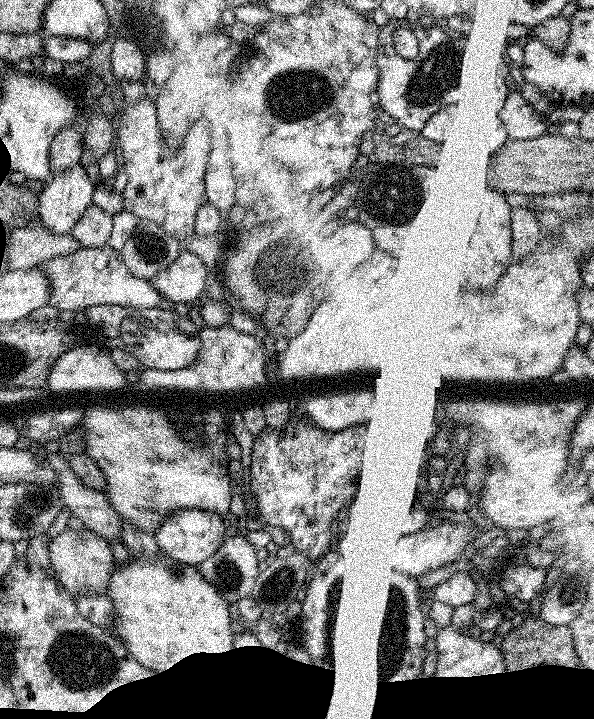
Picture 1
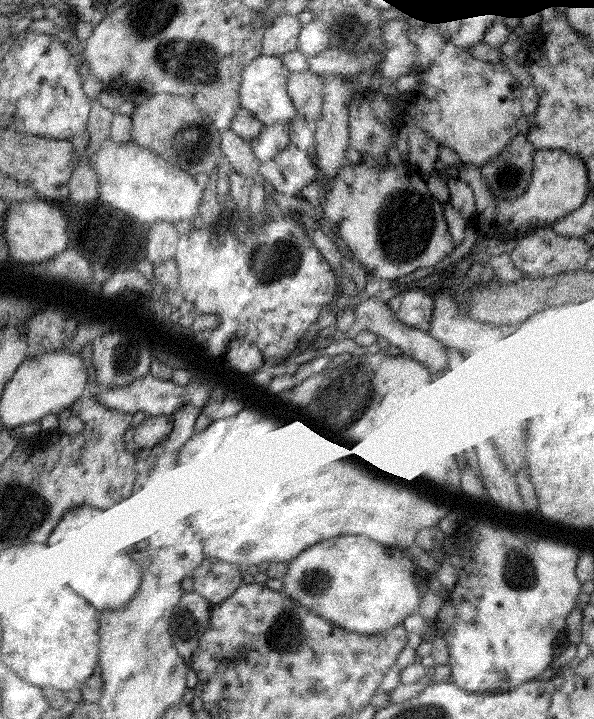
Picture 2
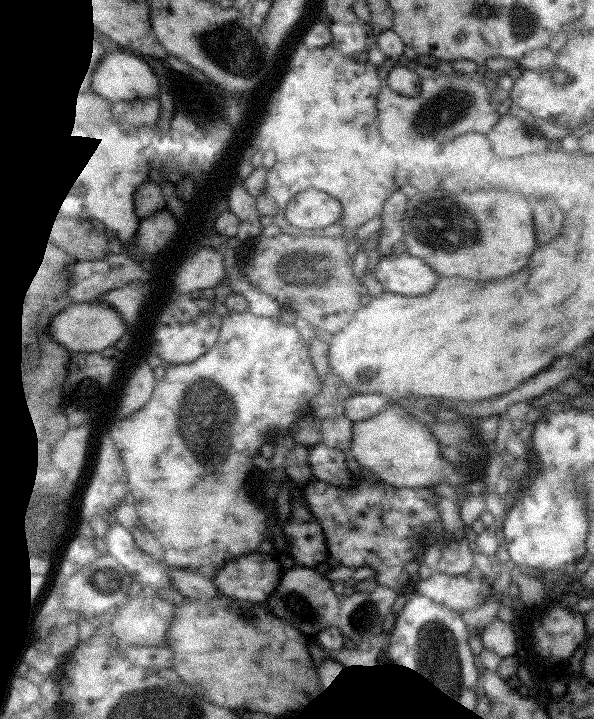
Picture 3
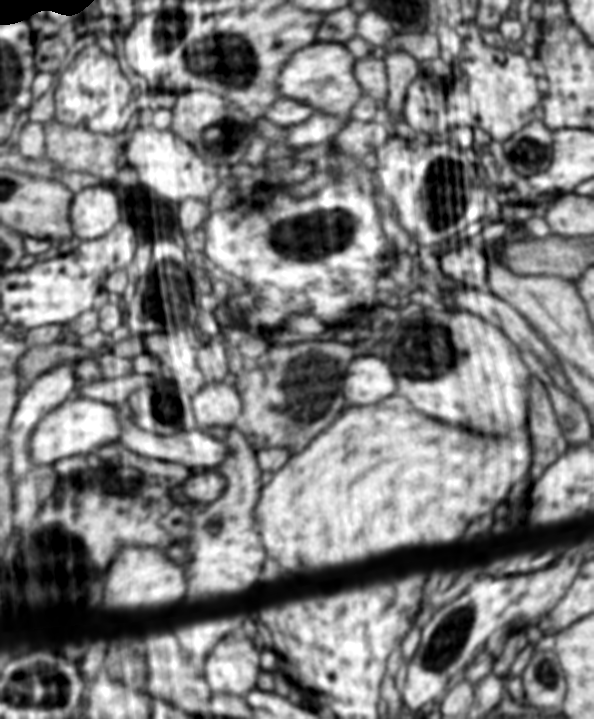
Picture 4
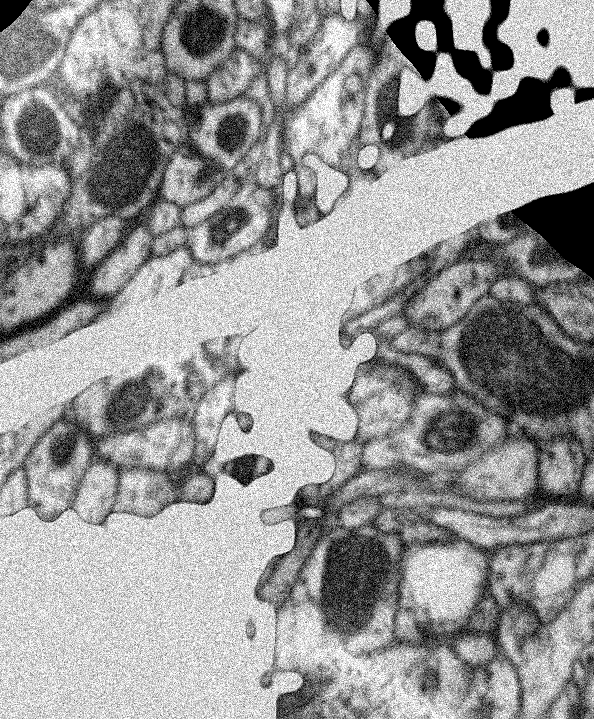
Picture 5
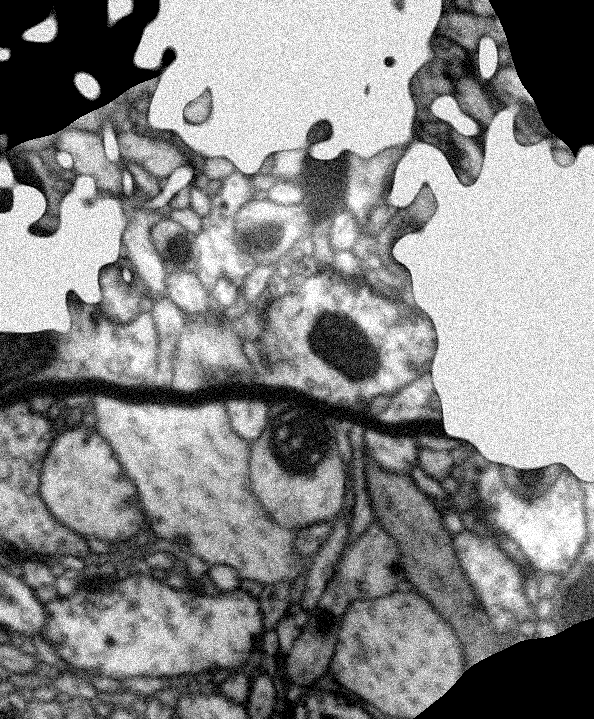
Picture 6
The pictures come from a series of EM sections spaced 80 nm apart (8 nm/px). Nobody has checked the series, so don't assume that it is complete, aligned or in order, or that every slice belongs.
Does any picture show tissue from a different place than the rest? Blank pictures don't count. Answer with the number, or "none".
5

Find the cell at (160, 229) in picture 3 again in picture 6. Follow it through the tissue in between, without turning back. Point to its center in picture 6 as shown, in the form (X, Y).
(164, 160)

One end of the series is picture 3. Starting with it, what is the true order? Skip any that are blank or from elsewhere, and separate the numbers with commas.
3, 1, 6, 4, 2

